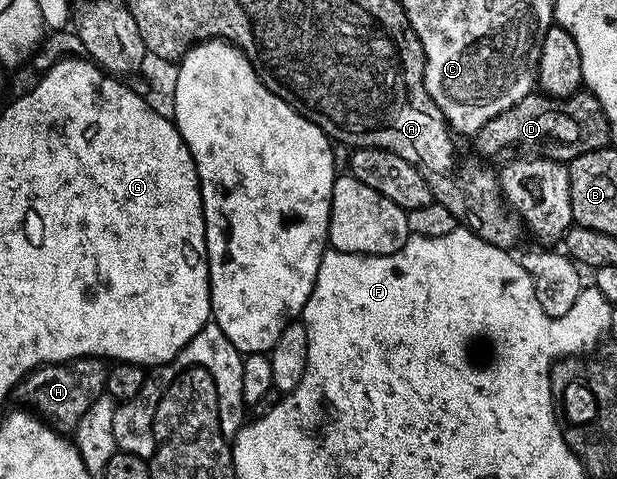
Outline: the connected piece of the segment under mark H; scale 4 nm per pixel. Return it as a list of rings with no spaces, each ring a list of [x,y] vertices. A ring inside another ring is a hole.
[[[73,359],[70,363],[48,363],[44,367],[31,371],[25,380],[26,399],[43,423],[59,433],[73,433],[76,425],[80,425],[80,417],[84,417],[84,413],[88,413],[88,409],[92,409],[99,395],[103,394],[106,369],[107,364],[101,359]]]

